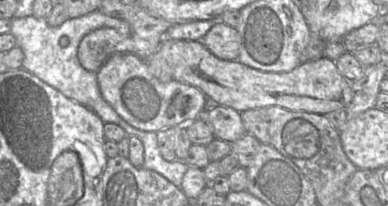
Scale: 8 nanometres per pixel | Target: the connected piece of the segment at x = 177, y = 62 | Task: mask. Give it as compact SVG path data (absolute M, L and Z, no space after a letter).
M164 38L159 50L171 68L172 79L201 90L212 105L230 107L238 112L268 106L317 114L346 109L351 102L351 82L338 71L331 59L323 56L301 63L289 72L263 72L237 60L222 60L213 55L201 41Z

